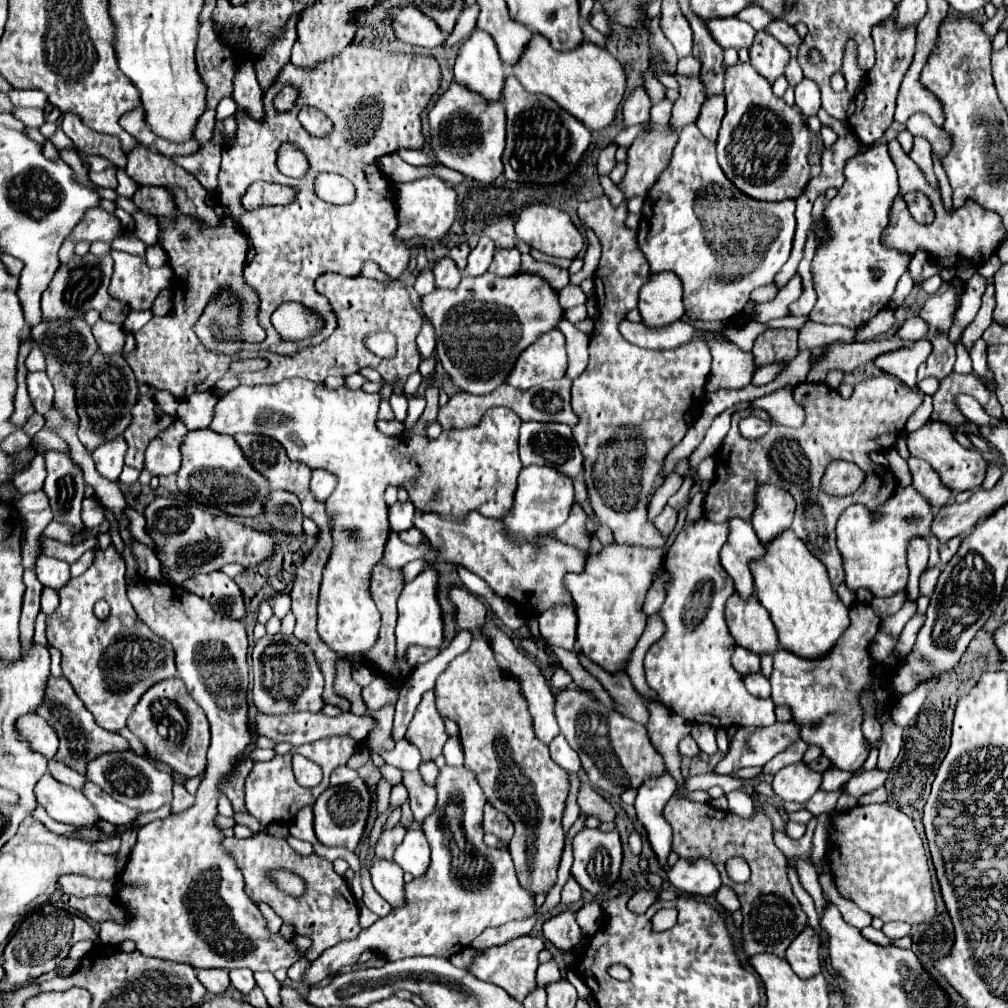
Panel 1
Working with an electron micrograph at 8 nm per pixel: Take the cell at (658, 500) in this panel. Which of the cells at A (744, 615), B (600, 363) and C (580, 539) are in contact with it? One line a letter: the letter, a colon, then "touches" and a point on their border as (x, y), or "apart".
A: apart
B: touches (649, 501)
C: apart

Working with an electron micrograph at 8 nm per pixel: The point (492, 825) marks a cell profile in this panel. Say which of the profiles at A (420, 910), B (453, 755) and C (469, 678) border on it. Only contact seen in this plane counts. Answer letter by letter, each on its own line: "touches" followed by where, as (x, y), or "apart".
A: touches (482, 818)
B: apart
C: touches (508, 818)

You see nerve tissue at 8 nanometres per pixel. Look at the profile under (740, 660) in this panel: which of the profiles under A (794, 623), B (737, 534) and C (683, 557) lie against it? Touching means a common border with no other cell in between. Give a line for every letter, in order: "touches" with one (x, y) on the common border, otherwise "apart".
A: apart
B: apart
C: touches (732, 664)

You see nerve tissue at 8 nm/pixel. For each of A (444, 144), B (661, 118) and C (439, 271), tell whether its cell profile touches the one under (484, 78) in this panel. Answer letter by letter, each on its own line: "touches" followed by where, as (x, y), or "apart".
A: touches (476, 92)
B: apart
C: apart

